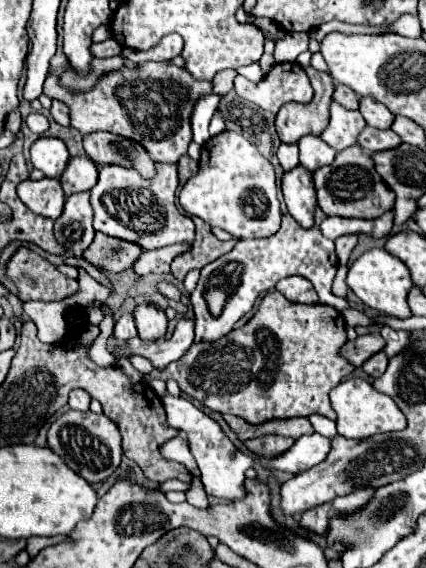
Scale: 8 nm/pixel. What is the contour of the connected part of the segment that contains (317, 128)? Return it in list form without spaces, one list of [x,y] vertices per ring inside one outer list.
[[[311,65],[305,67],[307,77],[315,89],[315,97],[307,105],[289,103],[279,109],[275,127],[283,143],[297,143],[305,135],[321,135],[329,121],[329,105],[333,99],[335,83],[329,73],[317,71]]]

